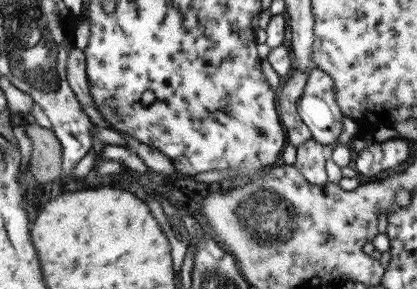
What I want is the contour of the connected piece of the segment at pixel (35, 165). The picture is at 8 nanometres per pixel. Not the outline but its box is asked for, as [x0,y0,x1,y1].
[25,121,63,183]

